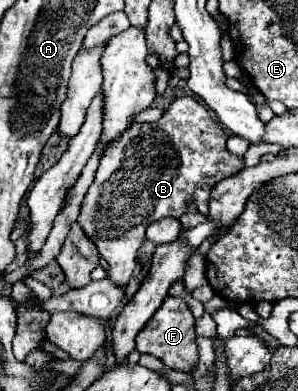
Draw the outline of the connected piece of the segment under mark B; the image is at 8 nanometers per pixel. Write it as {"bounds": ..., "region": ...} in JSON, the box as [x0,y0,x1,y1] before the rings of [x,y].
{"bounds":[78,96,244,286],"region":[[[184,96],[184,98],[176,98],[170,104],[170,108],[162,114],[162,118],[154,122],[154,132],[152,132],[152,124],[132,124],[130,130],[126,130],[120,138],[116,138],[110,144],[110,148],[104,152],[100,160],[94,182],[86,192],[78,216],[78,222],[82,224],[86,236],[96,244],[100,256],[110,266],[108,278],[114,278],[114,282],[122,282],[122,286],[128,284],[132,270],[136,266],[138,248],[142,246],[146,228],[152,222],[168,216],[180,218],[186,212],[188,202],[196,204],[198,212],[202,214],[208,212],[208,196],[214,184],[244,168],[244,160],[226,150],[226,140],[228,134],[212,118],[208,108],[202,106],[192,96]]]}

